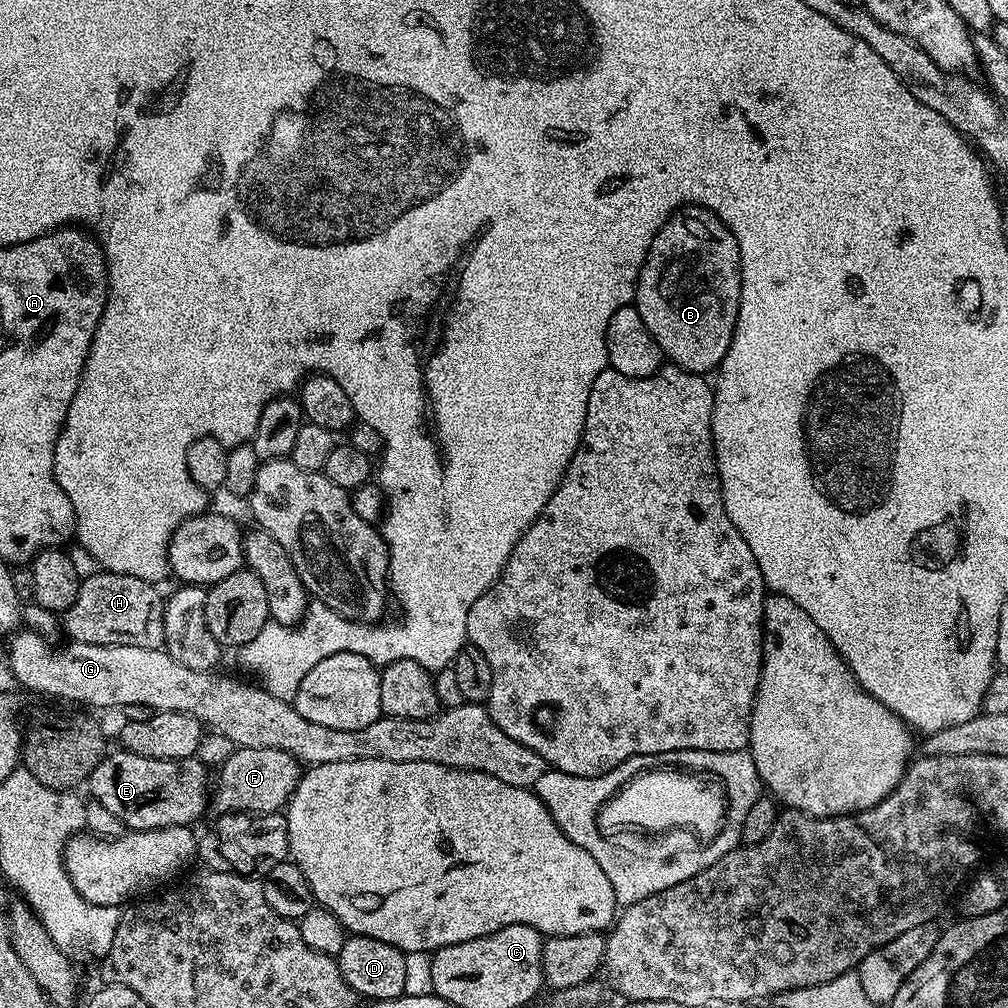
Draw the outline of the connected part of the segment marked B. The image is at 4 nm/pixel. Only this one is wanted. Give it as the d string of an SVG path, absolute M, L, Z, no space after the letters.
M677 208L660 227L636 279L634 306L675 367L701 374L719 369L738 322L740 251L734 234L709 208Z

